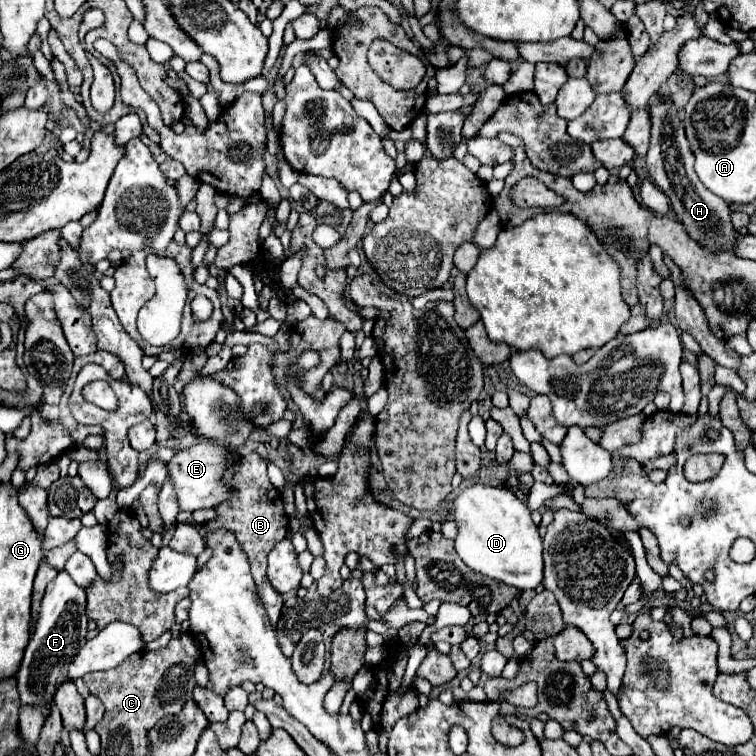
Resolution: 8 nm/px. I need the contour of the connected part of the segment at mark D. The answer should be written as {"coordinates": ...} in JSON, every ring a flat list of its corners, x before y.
{"coordinates":[[471,483,455,497,451,515,457,523,455,551,467,567,517,589,535,589,541,585,541,537,525,503,513,491,505,487]]}

